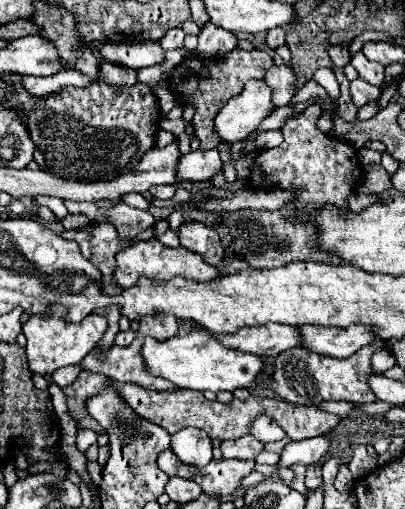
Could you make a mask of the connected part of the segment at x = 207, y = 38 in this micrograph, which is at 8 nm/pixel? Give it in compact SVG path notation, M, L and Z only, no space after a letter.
M212 21L204 23L204 27L198 33L198 47L196 47L196 55L198 57L222 57L228 51L232 51L238 45L238 37L222 27L214 27Z

